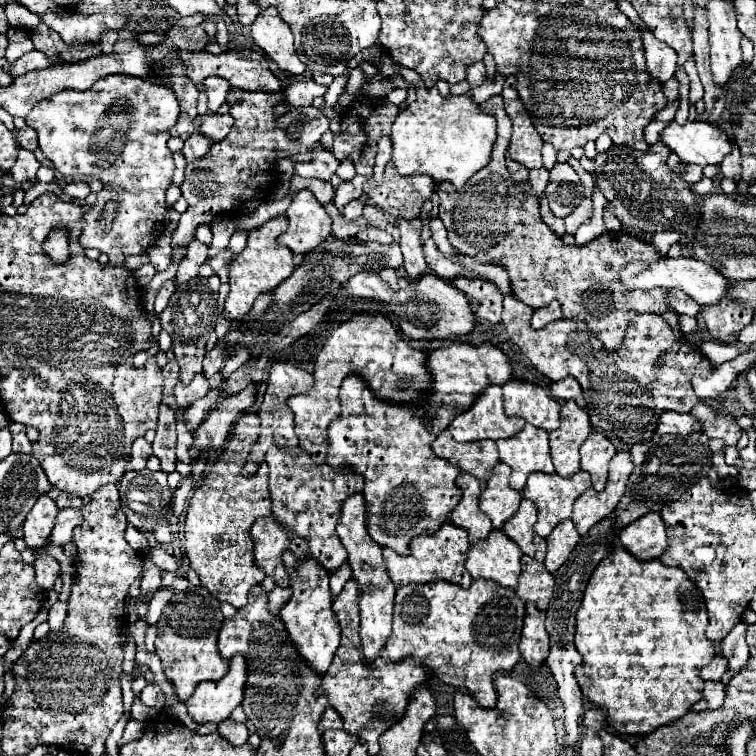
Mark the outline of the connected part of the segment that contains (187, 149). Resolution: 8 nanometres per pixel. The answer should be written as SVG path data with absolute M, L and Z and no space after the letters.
M193 133L185 145L183 145L183 153L185 153L185 159L187 161L193 161L197 157L203 157L207 153L207 147L211 147L213 141L207 139L203 133Z

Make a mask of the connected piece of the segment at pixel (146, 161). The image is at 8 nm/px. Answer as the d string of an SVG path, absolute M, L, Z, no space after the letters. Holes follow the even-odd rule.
M111 75L103 81L97 81L93 89L87 91L63 91L55 97L49 97L47 101L41 101L31 109L27 115L27 125L37 131L39 135L39 147L45 153L45 157L53 163L55 171L59 171L63 177L95 177L103 183L103 189L97 195L95 205L83 213L83 233L79 237L81 247L93 247L99 253L109 255L111 265L123 265L123 261L129 255L141 255L149 247L157 243L157 239L163 233L163 219L167 213L165 203L165 191L171 185L175 163L173 153L167 147L169 129L175 125L179 117L179 103L169 93L169 89L149 83L141 77L127 77L127 75ZM109 199L119 199L123 203L123 217L115 219L115 231L105 231L97 227L97 217L105 203Z

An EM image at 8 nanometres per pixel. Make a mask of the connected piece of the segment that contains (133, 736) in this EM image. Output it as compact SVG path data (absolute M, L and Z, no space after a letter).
M131 719L131 721L127 723L127 727L125 727L125 733L123 733L121 741L119 741L119 750L121 749L121 745L125 745L125 743L131 741L137 741L137 739L141 737L141 731L143 731L143 725L139 725L137 721Z

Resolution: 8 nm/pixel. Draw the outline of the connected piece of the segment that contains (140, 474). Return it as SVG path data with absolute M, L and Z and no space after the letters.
M127 471L123 479L119 481L119 495L121 495L121 507L129 519L129 523L137 529L143 529L145 533L155 533L155 527L161 523L169 523L173 517L171 507L171 489L167 483L167 473L163 471Z

